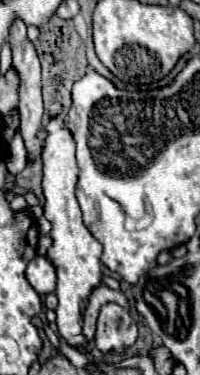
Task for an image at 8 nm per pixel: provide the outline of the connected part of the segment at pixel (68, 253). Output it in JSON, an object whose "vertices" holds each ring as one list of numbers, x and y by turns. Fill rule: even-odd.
{"vertices":[[53,101,49,105,49,123,47,123,47,137,43,143,43,215,51,223,51,247,47,251,47,259,55,267,57,287,55,295,59,305,57,313,57,331,63,341,75,343,83,337,83,311,87,307,87,299,91,289,101,283,101,243,89,233,83,225,81,209,75,197,75,187,79,181,79,169,75,165,75,141,71,131,67,129,65,119,61,117,61,103]]}

